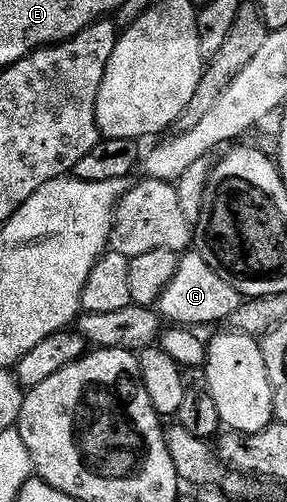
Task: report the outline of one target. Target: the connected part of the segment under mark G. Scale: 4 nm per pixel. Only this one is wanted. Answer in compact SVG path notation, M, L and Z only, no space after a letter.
M196 249L181 255L179 269L175 269L175 277L171 277L171 285L163 289L160 301L155 305L161 312L162 320L173 325L180 325L190 329L202 329L208 323L224 324L233 314L241 308L243 296L223 281L207 261Z

